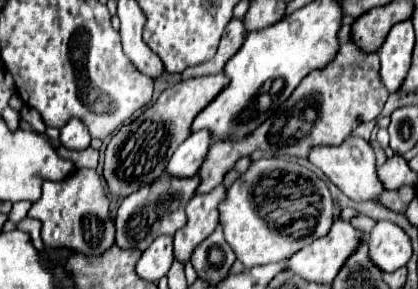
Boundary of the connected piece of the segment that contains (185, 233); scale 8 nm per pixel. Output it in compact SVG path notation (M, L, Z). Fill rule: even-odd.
M220 184L208 194L196 194L188 204L188 224L174 236L174 258L186 264L194 248L204 242L218 226L218 204L224 200L226 188Z

